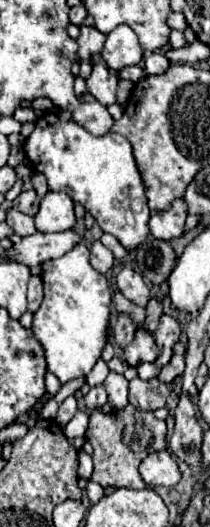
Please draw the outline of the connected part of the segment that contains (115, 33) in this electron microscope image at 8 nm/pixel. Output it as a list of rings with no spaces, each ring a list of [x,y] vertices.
[[[126,24],[116,26],[106,36],[102,58],[116,72],[120,72],[126,66],[138,64],[142,60],[142,48],[138,44],[138,36],[134,34],[134,30]]]

